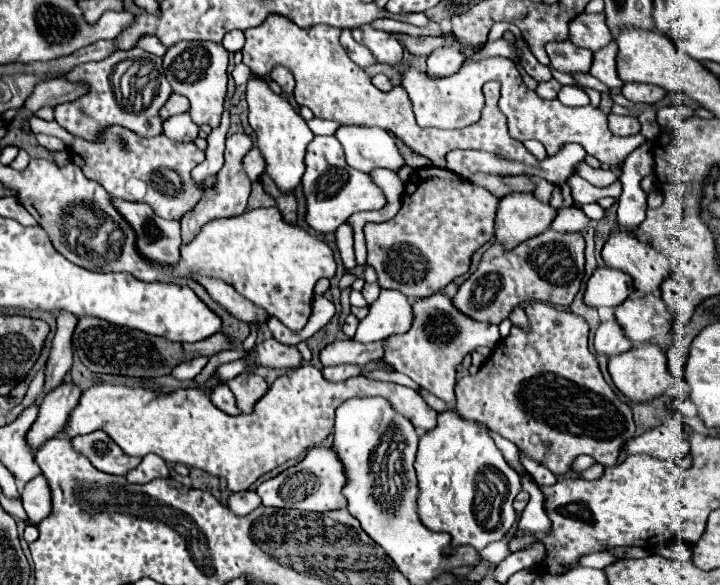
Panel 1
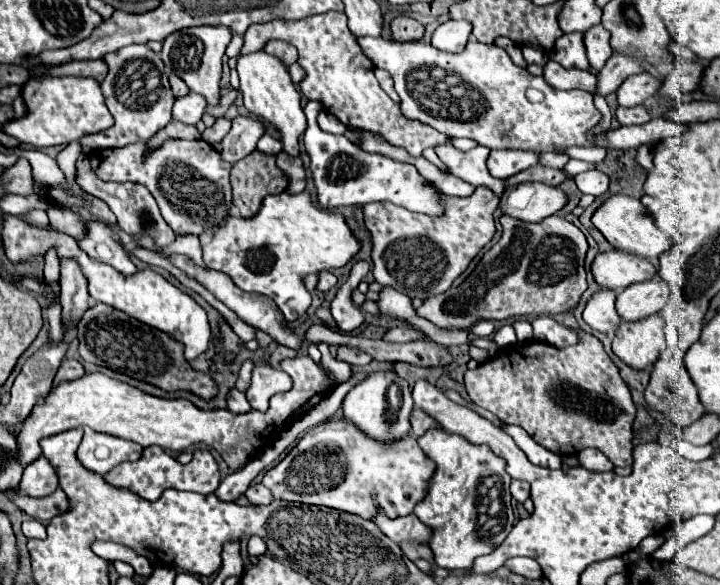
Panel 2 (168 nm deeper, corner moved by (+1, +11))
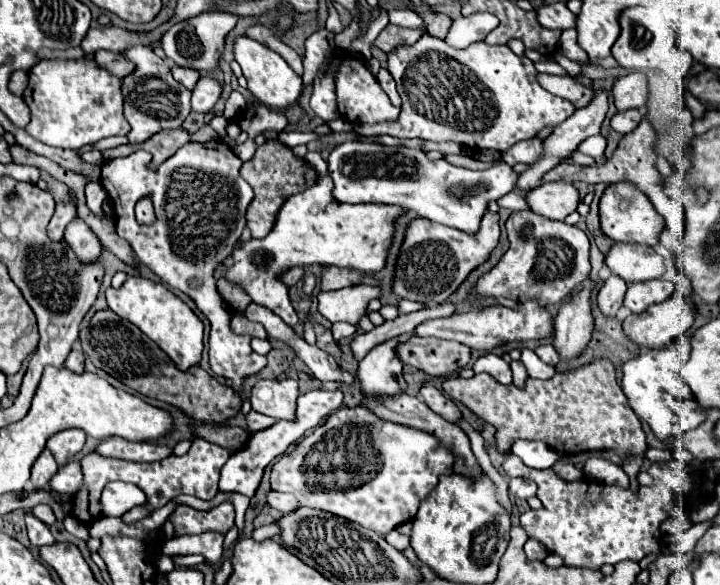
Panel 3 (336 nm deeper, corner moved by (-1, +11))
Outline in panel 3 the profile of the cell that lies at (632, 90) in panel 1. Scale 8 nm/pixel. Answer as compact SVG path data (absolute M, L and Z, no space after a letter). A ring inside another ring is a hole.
M629 73L613 81L611 93L617 111L627 111L633 107L641 109L647 103L647 79L641 73Z

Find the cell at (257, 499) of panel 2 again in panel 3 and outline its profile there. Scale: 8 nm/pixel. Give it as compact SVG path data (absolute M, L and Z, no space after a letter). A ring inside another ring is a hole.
M269 491L267 493L267 503L281 513L293 513L293 511L299 509L299 501L293 495L279 493L279 491Z

